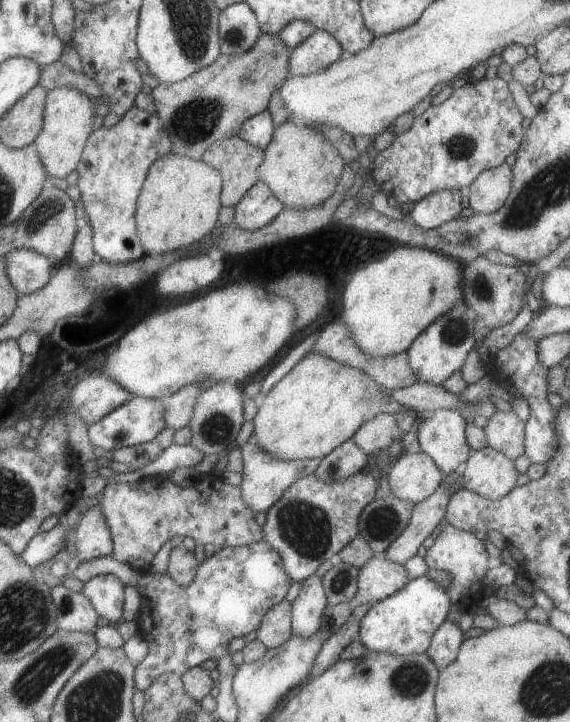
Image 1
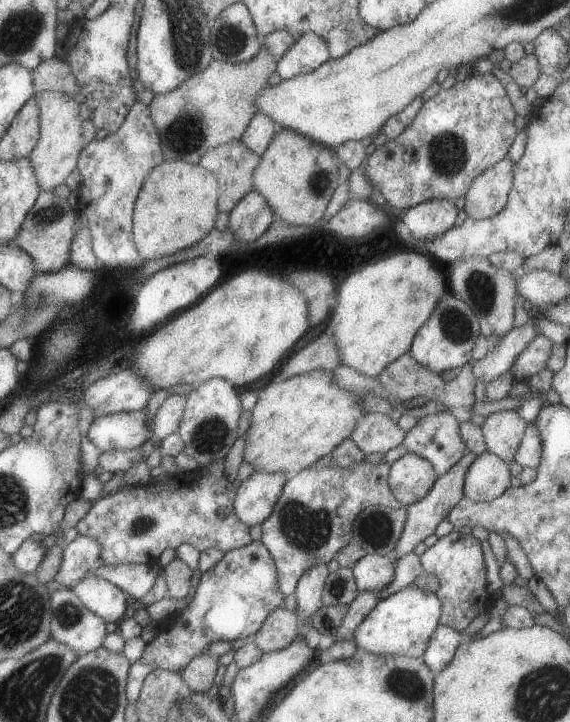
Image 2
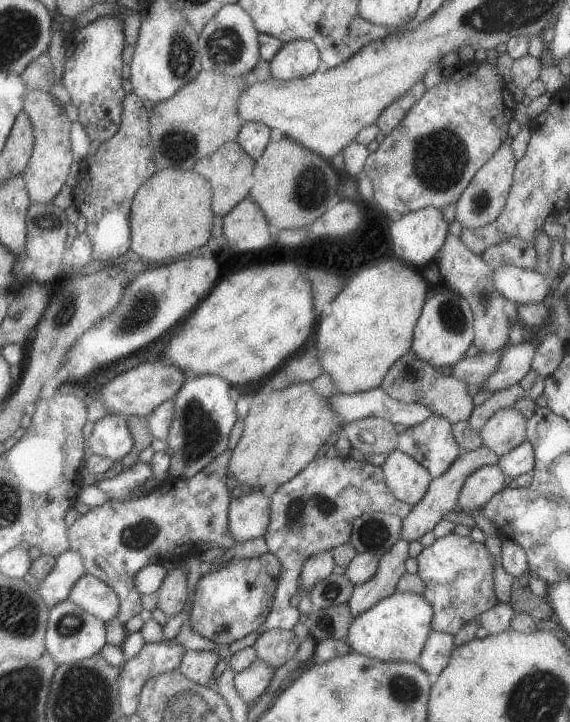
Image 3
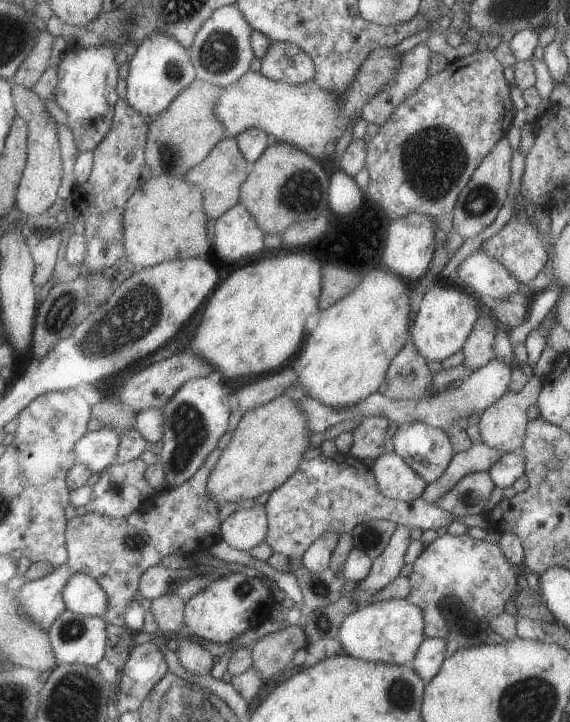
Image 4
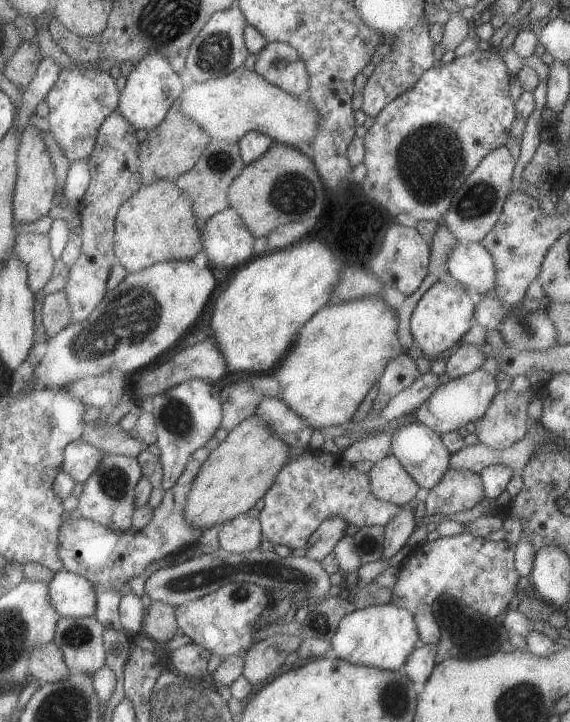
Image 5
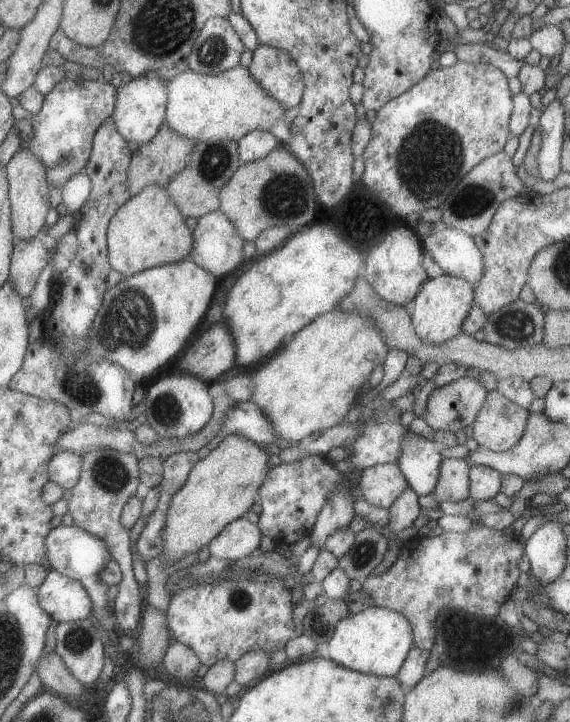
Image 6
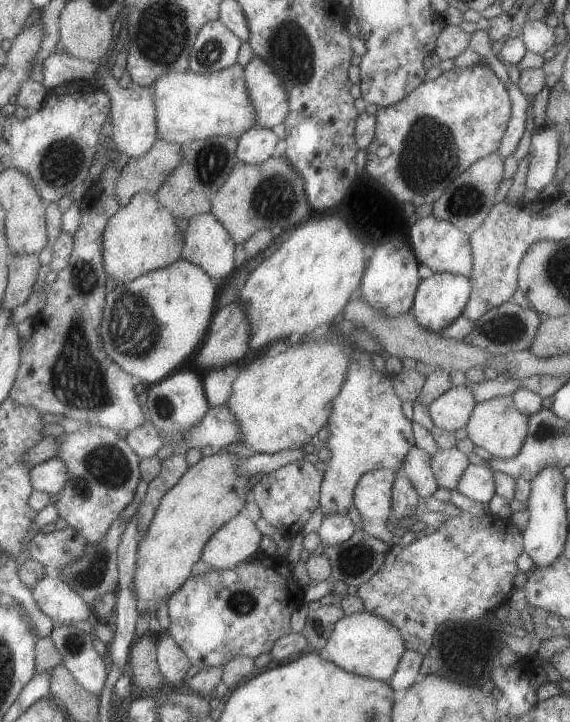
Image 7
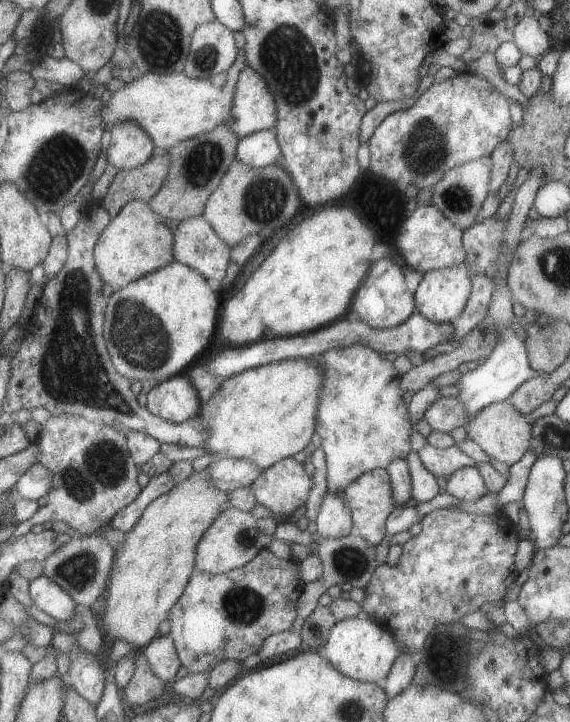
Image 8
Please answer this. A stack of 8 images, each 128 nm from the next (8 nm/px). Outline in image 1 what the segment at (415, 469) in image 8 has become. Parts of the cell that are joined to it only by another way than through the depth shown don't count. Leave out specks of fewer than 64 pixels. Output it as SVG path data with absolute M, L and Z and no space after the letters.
M451 409L434 410L426 419L418 421L417 442L444 475L451 474L466 462L470 446L464 432L467 420Z

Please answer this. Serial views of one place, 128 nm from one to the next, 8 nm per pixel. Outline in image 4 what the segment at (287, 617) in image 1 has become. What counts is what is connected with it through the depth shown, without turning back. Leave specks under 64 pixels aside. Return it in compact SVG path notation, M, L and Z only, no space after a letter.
M285 627L263 635L250 646L252 668L261 674L261 680L283 672L291 666L293 654L305 648L307 638L302 628Z

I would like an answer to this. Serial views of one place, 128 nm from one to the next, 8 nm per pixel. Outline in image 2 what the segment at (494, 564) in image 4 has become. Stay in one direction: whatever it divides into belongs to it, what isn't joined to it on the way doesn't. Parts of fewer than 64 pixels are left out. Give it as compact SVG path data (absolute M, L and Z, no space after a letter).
M453 529L438 538L431 547L418 556L423 571L437 578L439 588L435 592L441 600L441 616L439 624L449 626L460 633L468 624L483 611L492 606L493 598L485 588L485 564L479 541L471 534L460 533Z

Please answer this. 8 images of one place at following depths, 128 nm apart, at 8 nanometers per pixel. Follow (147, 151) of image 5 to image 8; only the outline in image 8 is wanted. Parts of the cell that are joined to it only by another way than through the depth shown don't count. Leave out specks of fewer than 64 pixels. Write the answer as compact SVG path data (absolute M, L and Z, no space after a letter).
M164 151L137 168L118 170L102 199L107 214L113 218L131 200L147 202L161 188L168 168L169 156Z

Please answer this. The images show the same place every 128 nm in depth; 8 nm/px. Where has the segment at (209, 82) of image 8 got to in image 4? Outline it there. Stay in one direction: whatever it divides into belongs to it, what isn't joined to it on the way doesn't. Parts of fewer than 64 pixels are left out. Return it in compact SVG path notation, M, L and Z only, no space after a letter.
M394 47L371 50L357 68L353 82L345 94L331 94L319 88L313 80L291 86L249 69L237 82L223 87L221 96L213 104L213 114L223 126L223 139L235 137L242 130L257 128L267 135L275 136L277 141L296 146L320 161L332 151L333 144L350 122L360 118L367 100L373 98L393 78L401 56L403 54L399 54Z

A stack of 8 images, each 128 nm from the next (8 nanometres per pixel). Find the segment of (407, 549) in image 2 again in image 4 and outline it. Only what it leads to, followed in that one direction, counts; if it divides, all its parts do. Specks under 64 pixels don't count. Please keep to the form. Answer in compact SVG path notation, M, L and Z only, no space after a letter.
M477 441L467 450L454 453L450 464L443 471L443 474L431 483L427 483L421 498L427 504L435 504L443 494L447 494L452 486L455 486L463 476L468 474L488 471L499 458L502 452L483 442Z

